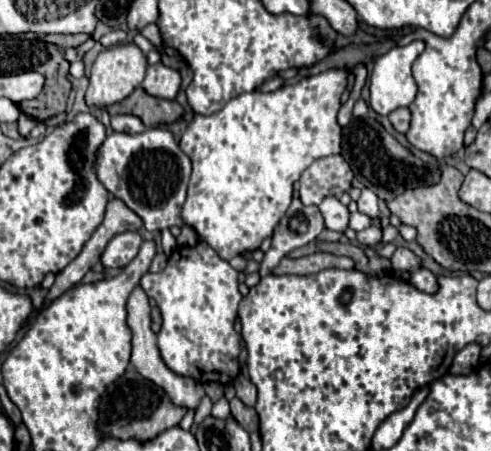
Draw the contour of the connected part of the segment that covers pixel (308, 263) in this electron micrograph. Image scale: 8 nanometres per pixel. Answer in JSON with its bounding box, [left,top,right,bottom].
[274,253,354,275]

